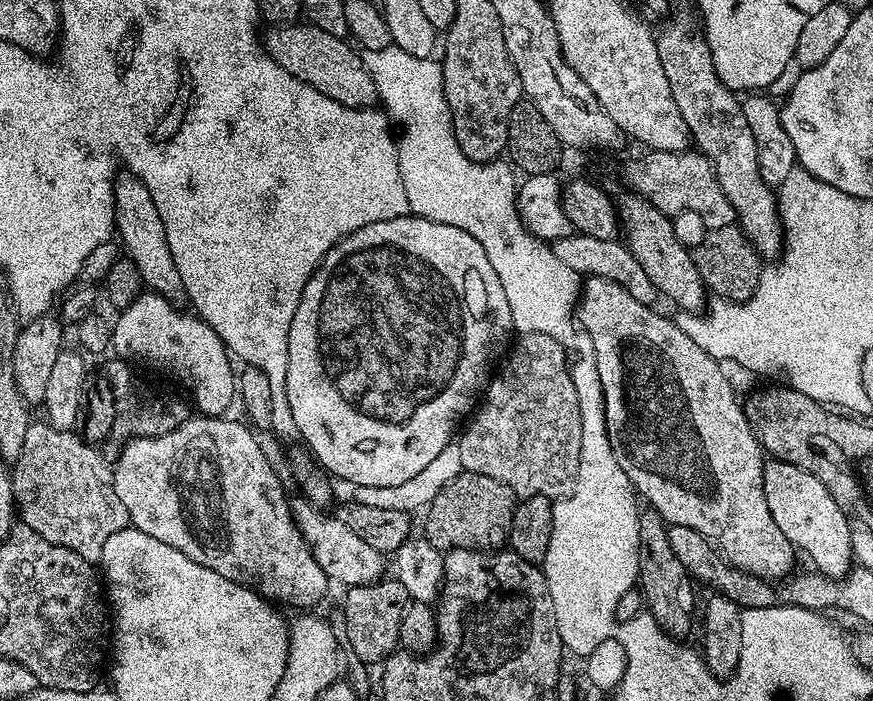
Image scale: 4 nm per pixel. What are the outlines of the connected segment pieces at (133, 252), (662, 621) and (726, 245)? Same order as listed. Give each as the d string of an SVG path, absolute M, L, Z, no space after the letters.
M131 174L121 175L113 183L112 189L116 202L114 232L118 240L120 236L119 243L127 259L138 266L138 274L145 289L157 292L159 296L165 296L173 302L183 301L185 294L182 274L178 274L178 266L174 266L174 254L170 254L170 246L166 242L166 226L162 222L162 214L158 214L158 206L154 206L154 198L150 198L150 190L146 190L143 182Z
M645 507L640 512L640 575L638 577L638 588L642 593L643 603L646 605L647 615L654 617L658 626L669 636L677 638L688 638L692 632L692 618L697 615L695 600L698 592L692 589L694 579L688 572L686 566L678 560L668 537L669 525L652 508Z
M727 224L703 233L705 236L691 249L694 266L702 278L705 289L721 300L748 300L758 290L762 271L762 257L748 237L736 224Z

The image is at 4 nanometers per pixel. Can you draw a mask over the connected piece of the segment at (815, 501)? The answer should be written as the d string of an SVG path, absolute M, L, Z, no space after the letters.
M770 458L765 461L763 489L771 517L793 547L809 556L815 571L826 577L840 579L854 564L853 527L850 518L841 510L833 495L808 471Z

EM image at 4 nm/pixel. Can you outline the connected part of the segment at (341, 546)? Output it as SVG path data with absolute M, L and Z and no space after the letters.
M300 494L291 497L290 507L298 530L308 543L308 549L312 551L314 562L318 562L318 566L322 566L329 581L336 583L337 580L338 583L344 584L343 586L374 584L385 575L385 553L374 550L374 546L362 542L362 538L358 538L358 534L354 534L354 530L350 530L350 526L346 526L335 518L327 520L320 513L323 511L317 505L311 504Z

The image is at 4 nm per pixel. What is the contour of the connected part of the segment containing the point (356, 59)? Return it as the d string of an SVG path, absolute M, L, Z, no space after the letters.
M297 22L277 27L266 36L266 51L292 76L299 76L310 86L317 88L326 98L342 102L347 108L371 108L377 103L374 78L364 69L363 55L355 52L347 39L326 34L312 23Z

